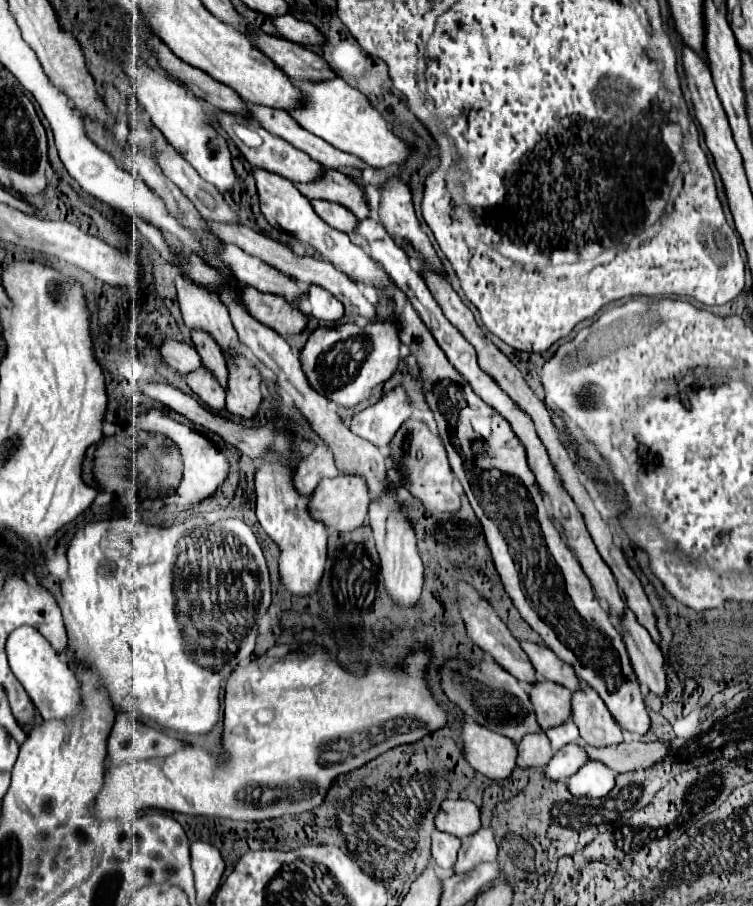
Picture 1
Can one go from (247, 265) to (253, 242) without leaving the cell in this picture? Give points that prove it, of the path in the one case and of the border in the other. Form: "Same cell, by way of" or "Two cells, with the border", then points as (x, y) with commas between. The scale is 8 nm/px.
Two cells, with the border (225, 243), (235, 244), (237, 247), (242, 248), (244, 252), (257, 256), (266, 264), (286, 274)

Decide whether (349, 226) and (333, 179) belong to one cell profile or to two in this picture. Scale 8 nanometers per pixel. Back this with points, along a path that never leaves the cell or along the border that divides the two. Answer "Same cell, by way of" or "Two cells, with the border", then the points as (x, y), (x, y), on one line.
Two cells, with the border (311, 199), (337, 202), (351, 210), (359, 221)

